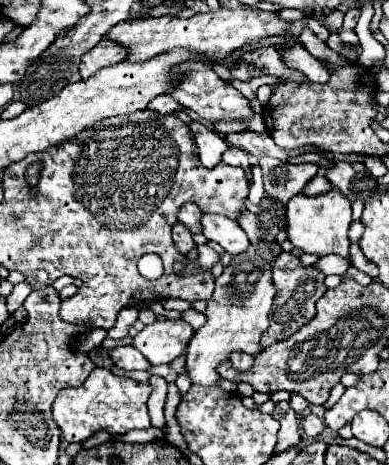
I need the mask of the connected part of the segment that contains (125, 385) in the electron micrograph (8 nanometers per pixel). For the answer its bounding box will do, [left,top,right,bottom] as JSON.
[52,368,152,442]

